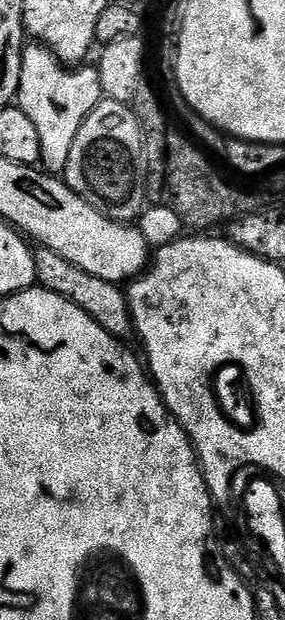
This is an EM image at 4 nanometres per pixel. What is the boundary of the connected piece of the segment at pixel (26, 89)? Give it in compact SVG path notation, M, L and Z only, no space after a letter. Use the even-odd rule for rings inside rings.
M28 44L24 47L18 105L26 116L30 116L30 124L34 124L38 132L40 162L43 169L53 176L66 168L78 128L82 128L86 116L90 116L90 112L102 100L100 71L95 65L88 65L69 68L47 46Z

